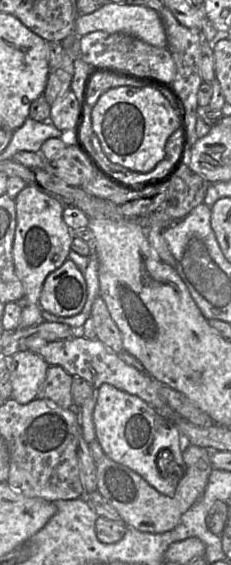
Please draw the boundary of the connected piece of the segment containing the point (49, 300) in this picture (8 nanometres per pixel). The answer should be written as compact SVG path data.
M67 259L51 272L42 286L39 305L43 311L59 317L72 317L80 313L87 296L83 273Z

